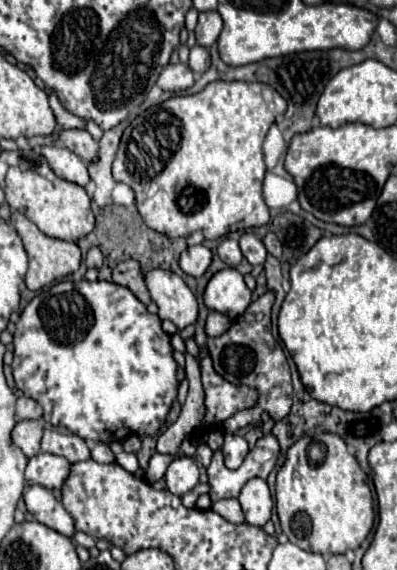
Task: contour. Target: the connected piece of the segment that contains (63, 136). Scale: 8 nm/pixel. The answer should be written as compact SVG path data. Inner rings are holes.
M70 128L70 130L60 130L58 140L62 146L78 154L84 162L94 160L98 154L98 142L84 130L84 128Z

